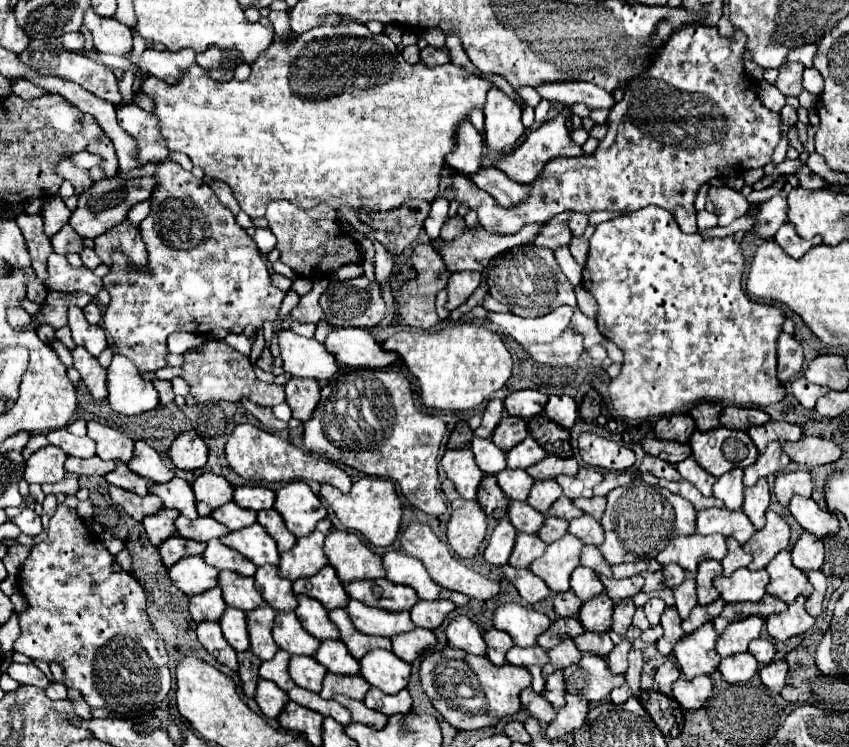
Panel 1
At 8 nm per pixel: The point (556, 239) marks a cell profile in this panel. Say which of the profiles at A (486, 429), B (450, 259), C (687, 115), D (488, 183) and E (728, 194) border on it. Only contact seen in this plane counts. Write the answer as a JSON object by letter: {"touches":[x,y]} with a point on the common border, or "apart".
{"A":"apart","B":{"touches":[536,235]},"C":{"touches":[554,216]},"D":"apart","E":"apart"}

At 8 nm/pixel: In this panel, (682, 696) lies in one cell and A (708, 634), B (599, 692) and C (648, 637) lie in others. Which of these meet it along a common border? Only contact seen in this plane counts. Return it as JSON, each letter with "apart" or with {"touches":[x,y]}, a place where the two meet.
{"A":{"touches":[695,676]},"B":"apart","C":"apart"}

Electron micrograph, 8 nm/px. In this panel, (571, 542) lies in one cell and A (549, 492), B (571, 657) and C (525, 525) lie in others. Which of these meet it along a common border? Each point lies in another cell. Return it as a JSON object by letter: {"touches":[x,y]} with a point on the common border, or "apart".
{"A":"apart","B":"apart","C":"apart"}

